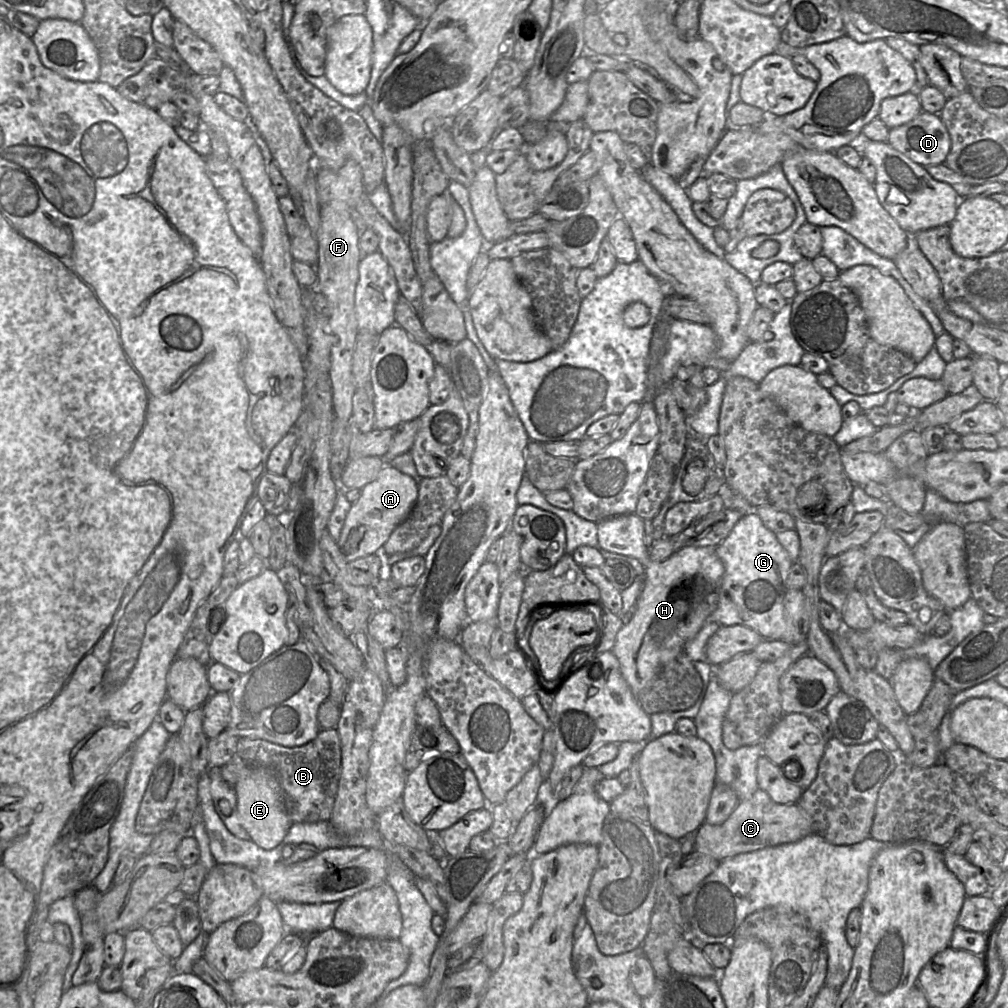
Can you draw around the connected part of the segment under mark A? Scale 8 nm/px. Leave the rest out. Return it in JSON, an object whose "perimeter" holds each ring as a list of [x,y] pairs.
{"perimeter":[[[386,464],[379,472],[375,480],[361,489],[359,499],[352,503],[346,516],[337,546],[347,562],[358,558],[380,553],[383,545],[388,540],[393,530],[401,524],[412,512],[418,496],[418,481],[413,477],[400,472],[396,468]]]}

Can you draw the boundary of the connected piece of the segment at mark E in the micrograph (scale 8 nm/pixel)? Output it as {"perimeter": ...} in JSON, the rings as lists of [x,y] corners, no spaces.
{"perimeter":[[[268,768],[244,770],[233,788],[237,797],[239,821],[251,840],[265,850],[278,846],[293,822],[286,812],[280,783],[275,773]]]}

